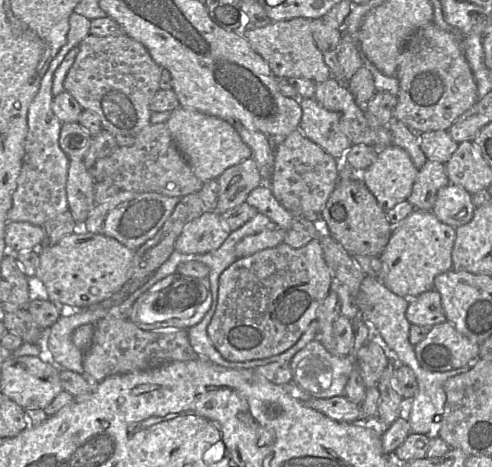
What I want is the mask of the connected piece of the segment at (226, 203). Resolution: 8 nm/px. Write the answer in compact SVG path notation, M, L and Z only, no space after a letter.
M250 157L226 169L218 178L218 201L215 212L222 215L246 202L249 193L262 184L255 160Z

